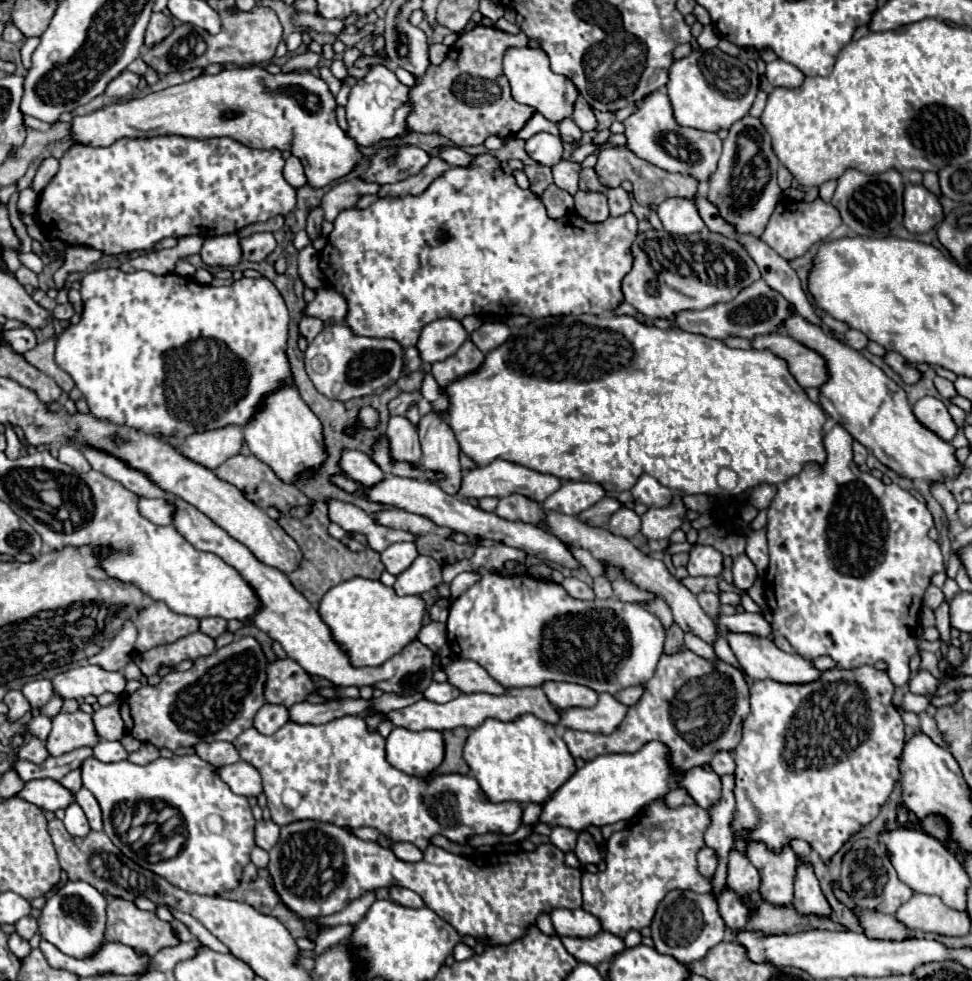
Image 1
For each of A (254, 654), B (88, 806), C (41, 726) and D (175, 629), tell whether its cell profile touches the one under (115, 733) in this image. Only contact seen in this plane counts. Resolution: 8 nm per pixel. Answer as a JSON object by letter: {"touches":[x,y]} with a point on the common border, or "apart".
{"A":{"touches":[122,718]},"B":"apart","C":"apart","D":"apart"}

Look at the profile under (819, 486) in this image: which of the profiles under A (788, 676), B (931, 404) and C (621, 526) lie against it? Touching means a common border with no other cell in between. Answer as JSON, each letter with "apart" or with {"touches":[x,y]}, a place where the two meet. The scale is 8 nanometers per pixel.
{"A":{"touches":[802,656]},"B":"apart","C":"apart"}

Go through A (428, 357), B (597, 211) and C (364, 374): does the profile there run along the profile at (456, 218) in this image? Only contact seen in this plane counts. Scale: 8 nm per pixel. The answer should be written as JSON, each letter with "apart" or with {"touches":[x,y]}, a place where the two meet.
{"A":{"touches":[432,321]},"B":{"touches":[592,221]},"C":{"touches":[374,337]}}

